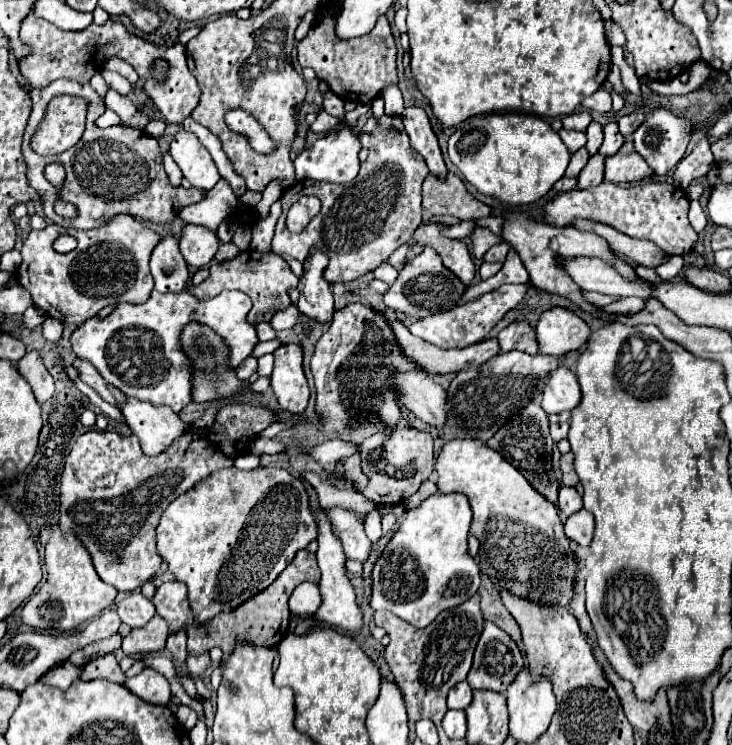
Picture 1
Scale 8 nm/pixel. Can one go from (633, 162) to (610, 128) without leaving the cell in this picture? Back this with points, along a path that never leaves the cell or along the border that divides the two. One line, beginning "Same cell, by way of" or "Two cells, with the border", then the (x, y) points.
Two cells, with the border (606, 156), (616, 155), (619, 152), (619, 149), (621, 149), (621, 147), (623, 146), (623, 143), (625, 143), (626, 138)

